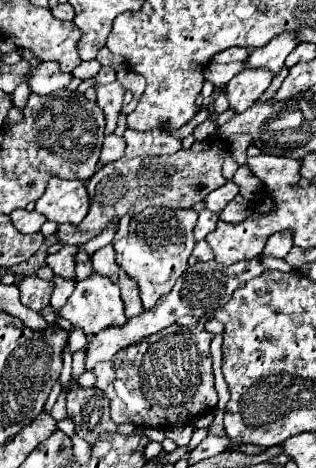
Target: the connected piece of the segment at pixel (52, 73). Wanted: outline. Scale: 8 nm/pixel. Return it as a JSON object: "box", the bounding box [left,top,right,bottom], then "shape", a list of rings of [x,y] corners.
{"box":[29,61,73,95],"shape":[[[47,61],[41,63],[41,67],[33,73],[33,77],[29,79],[29,87],[37,95],[49,95],[57,89],[67,87],[71,79],[73,75],[61,71],[61,65],[57,61]]]}

